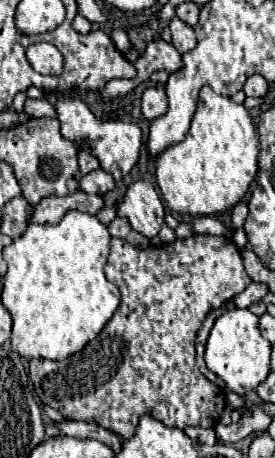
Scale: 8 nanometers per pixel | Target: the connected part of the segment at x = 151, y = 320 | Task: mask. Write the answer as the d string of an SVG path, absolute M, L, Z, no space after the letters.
M193 235L189 239L177 239L175 243L151 249L137 249L123 239L113 239L105 275L121 291L121 303L115 315L97 339L69 359L31 359L29 379L33 381L39 399L71 421L103 419L103 427L123 439L135 435L137 423L145 413L151 413L167 427L215 427L225 409L225 393L199 371L195 363L195 337L211 309L221 307L251 283L243 269L237 245L229 237Z

